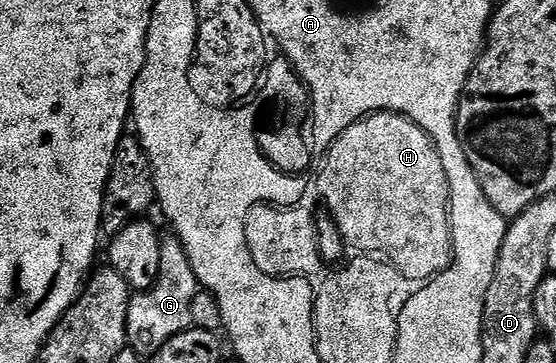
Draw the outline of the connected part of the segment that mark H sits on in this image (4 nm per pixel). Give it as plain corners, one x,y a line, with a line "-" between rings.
392,111
367,115
340,133
317,171
318,195
326,202
325,210
337,225
347,248
355,247
358,253
381,253
406,281
429,281
450,267
454,258
450,240
450,186
434,142
413,121

